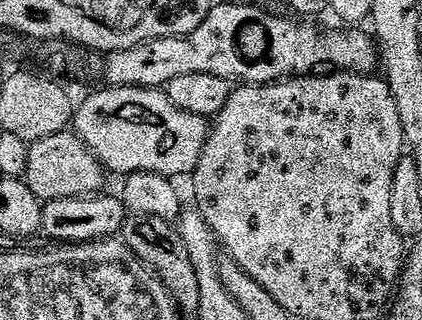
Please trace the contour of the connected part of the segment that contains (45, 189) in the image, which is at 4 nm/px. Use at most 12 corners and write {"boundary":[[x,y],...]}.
{"boundary":[[74,131],[33,144],[41,201],[102,193],[103,165]]}

